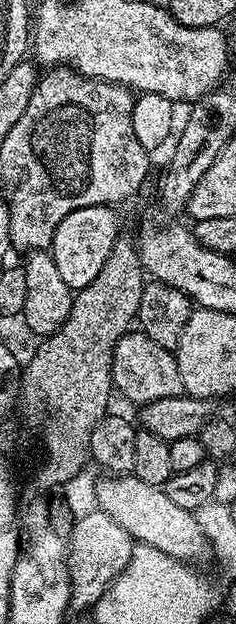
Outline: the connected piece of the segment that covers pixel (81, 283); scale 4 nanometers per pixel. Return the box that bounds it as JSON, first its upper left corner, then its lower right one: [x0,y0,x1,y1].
[48,206,118,292]

